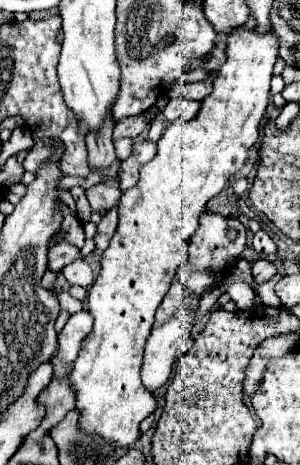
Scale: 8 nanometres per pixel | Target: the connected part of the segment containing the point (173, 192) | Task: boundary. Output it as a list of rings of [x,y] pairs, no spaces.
[[[234,29],[228,37],[228,61],[220,67],[218,71],[218,77],[214,79],[214,91],[202,101],[202,109],[198,111],[198,115],[190,121],[174,121],[166,127],[164,135],[160,137],[158,141],[158,155],[146,163],[140,171],[140,181],[132,187],[132,189],[126,189],[122,191],[122,197],[118,201],[118,229],[114,233],[114,237],[110,239],[110,245],[108,249],[104,251],[104,259],[102,259],[102,267],[98,271],[98,277],[88,293],[88,311],[90,315],[94,317],[94,331],[86,337],[86,343],[82,343],[82,351],[78,353],[78,359],[74,361],[74,367],[72,367],[72,373],[68,375],[68,381],[72,385],[72,389],[76,389],[76,411],[80,413],[80,419],[78,419],[78,429],[86,431],[88,435],[94,435],[94,437],[102,437],[106,443],[114,445],[114,449],[122,449],[122,447],[130,447],[138,435],[140,435],[140,429],[138,425],[142,423],[142,419],[146,419],[154,409],[156,409],[156,397],[144,389],[142,381],[140,381],[140,365],[142,365],[142,353],[144,353],[144,343],[150,335],[150,327],[154,323],[154,313],[158,309],[158,305],[162,303],[172,279],[174,279],[174,273],[176,269],[186,261],[186,251],[188,251],[188,241],[192,237],[192,233],[198,229],[198,217],[202,215],[206,203],[218,195],[226,181],[240,171],[240,167],[244,165],[246,161],[246,153],[248,149],[258,141],[258,129],[260,129],[260,121],[266,113],[266,107],[268,107],[268,91],[270,91],[270,79],[272,79],[272,67],[278,59],[278,39],[274,33],[266,33],[266,35],[258,35],[256,31],[244,31],[244,29]]]

